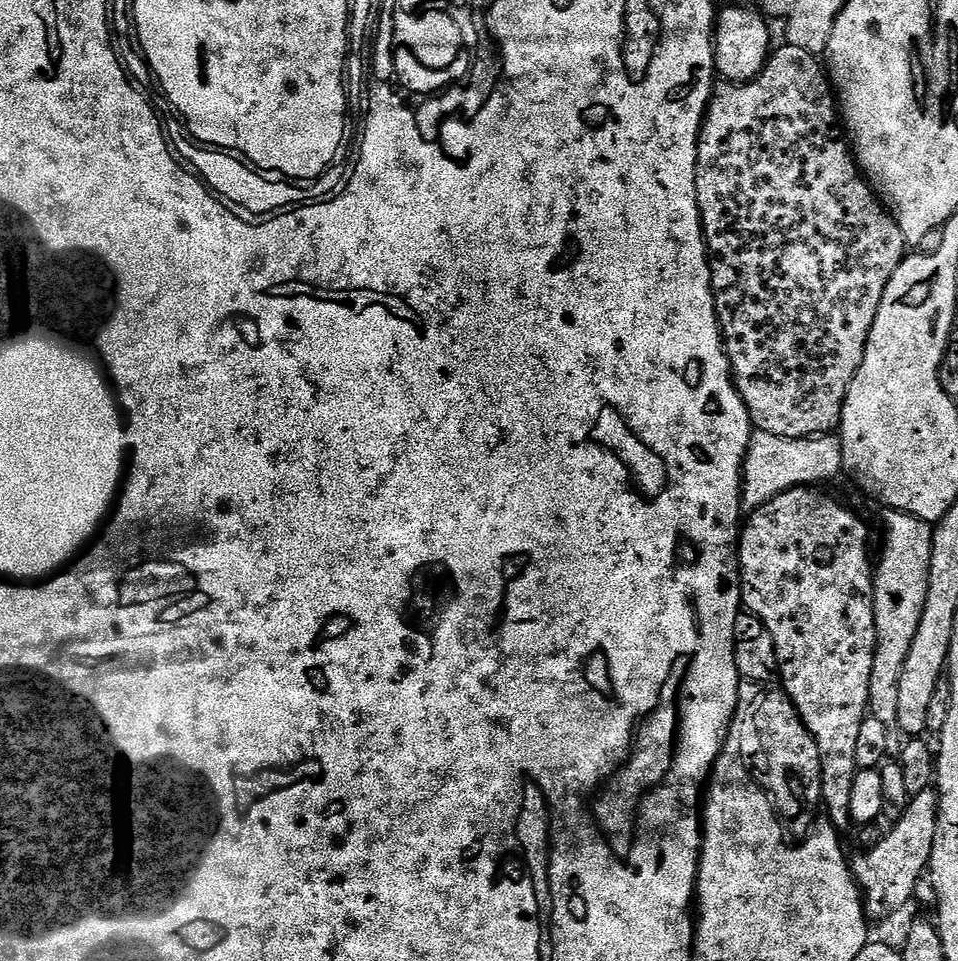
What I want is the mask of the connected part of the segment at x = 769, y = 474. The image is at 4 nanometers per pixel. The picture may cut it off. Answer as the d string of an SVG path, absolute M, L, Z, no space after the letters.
M754 430L751 442L748 443L746 458L741 472L741 509L753 512L768 501L772 501L786 489L822 484L824 480L830 480L841 475L844 465L844 455L839 435L828 433L825 436L815 436L810 439L786 439L780 435L768 434L765 431Z

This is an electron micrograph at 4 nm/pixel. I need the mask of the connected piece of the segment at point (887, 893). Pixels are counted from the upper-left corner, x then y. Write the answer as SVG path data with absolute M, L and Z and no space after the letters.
M935 791L920 792L911 797L902 818L885 831L884 837L867 849L864 856L852 856L850 867L860 885L864 911L873 921L892 916L912 900L916 887L928 871L930 854L934 850L934 830L938 830L939 795Z

